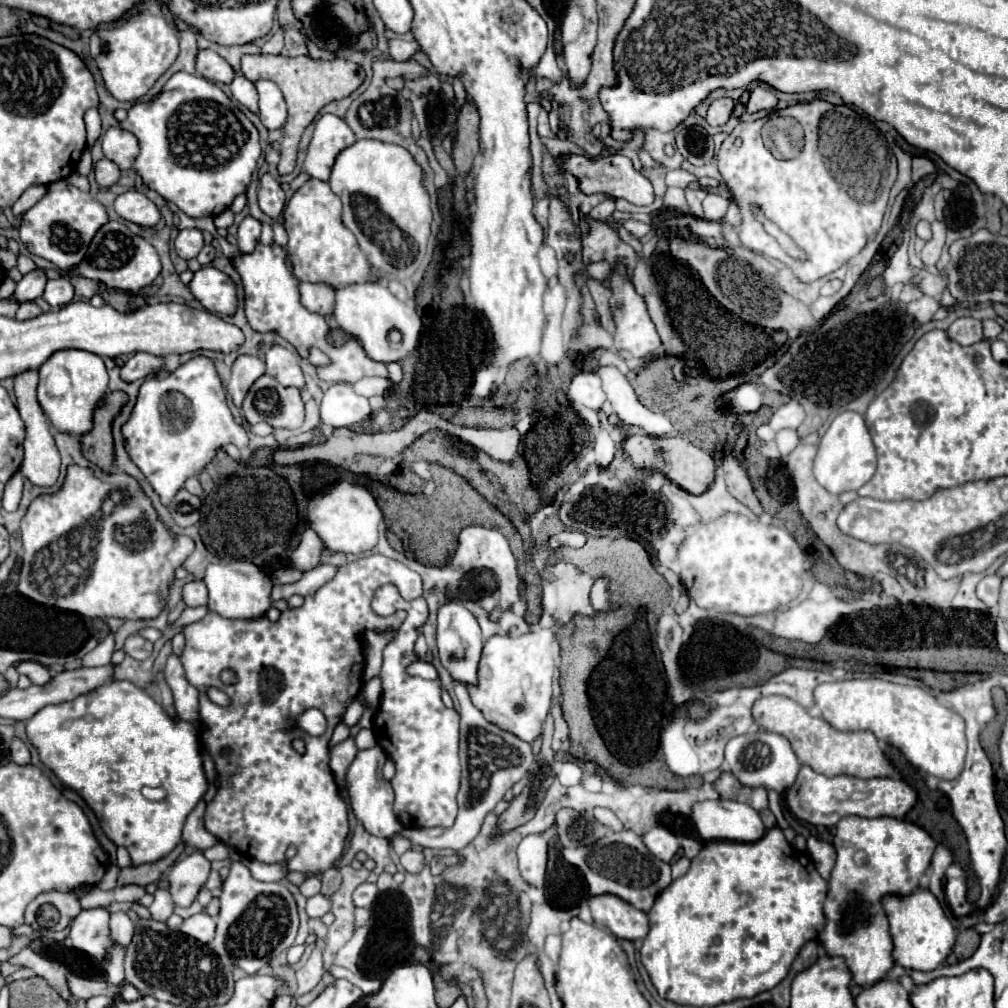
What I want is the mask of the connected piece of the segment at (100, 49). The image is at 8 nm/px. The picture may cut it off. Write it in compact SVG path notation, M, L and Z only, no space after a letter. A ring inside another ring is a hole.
M146 9L146 11L140 11L138 15L126 19L124 23L116 25L116 27L98 27L90 37L90 57L96 61L108 93L116 101L134 103L140 97L144 97L152 89L156 79L176 61L176 57L178 57L178 35L162 15L156 15L156 13L152 15Z

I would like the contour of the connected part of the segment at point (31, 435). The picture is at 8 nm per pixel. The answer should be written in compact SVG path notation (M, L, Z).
M26 371L14 379L14 393L16 403L22 421L26 423L26 439L24 439L24 461L20 465L20 473L38 487L52 487L58 481L60 475L60 453L54 445L54 437L48 425L48 419L36 399L36 387L38 387L38 371Z

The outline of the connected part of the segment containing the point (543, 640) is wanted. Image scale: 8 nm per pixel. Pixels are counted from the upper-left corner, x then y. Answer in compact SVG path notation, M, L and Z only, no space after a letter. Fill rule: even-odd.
M542 623L534 625L534 631L520 637L490 637L484 645L478 667L480 683L478 687L468 687L474 707L482 711L486 721L532 743L542 735L542 723L550 709L556 657L558 647L554 643L554 633Z

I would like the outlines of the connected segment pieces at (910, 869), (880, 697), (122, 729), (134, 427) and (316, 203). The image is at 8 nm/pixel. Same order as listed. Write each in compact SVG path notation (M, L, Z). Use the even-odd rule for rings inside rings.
M848 815L834 829L834 847L838 859L828 881L826 923L818 933L818 945L828 957L842 957L852 973L852 985L864 989L886 979L894 967L894 941L882 897L914 893L930 865L936 843L922 827L908 821Z
M850 679L822 683L814 691L822 717L838 731L872 731L876 739L890 743L924 775L952 781L964 769L966 735L964 719L938 703L922 687L896 685L882 679Z
M110 681L74 701L46 705L28 719L26 733L30 743L38 749L42 763L52 769L62 783L86 799L108 839L126 847L134 865L152 863L168 855L182 839L182 827L188 813L208 791L208 779L202 765L202 743L194 725L178 715L170 717L148 691L130 681ZM142 787L164 787L168 789L168 797L162 803L154 803L161 801L142 795Z
M196 355L190 361L182 363L176 371L168 373L166 377L146 379L140 387L140 395L138 395L136 407L132 411L132 417L122 427L122 433L126 437L128 455L140 467L140 471L144 473L144 477L152 485L152 489L158 493L160 503L166 507L174 499L174 495L184 487L184 481L192 475L198 475L202 471L202 467L212 461L212 457L218 449L224 449L230 443L238 445L242 451L248 447L248 433L242 425L238 425L234 421L234 417L228 409L224 389L222 389L220 377L214 367L214 359L208 359L202 355ZM172 391L184 395L188 399L188 403L186 405L164 405L162 399L166 397L166 393L172 393Z
M318 179L306 181L284 207L284 227L288 233L288 245L286 245L288 259L292 263L294 275L300 281L312 281L312 283L322 281L322 283L328 283L336 289L336 287L346 287L352 283L366 283L370 279L370 263L366 261L364 253L360 251L358 241L352 235L352 231L344 227L344 223L342 223L342 201L332 193L328 183L318 181Z

